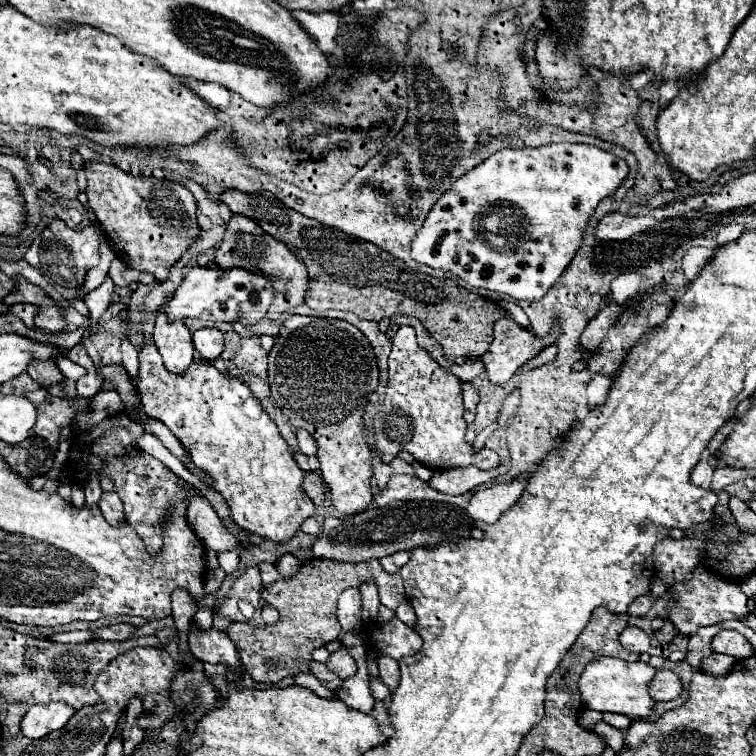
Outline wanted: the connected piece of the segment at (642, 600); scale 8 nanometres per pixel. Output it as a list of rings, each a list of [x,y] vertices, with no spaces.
[[[648,593],[648,595],[644,595],[644,597],[638,597],[632,605],[630,605],[630,609],[628,609],[628,615],[630,617],[642,617],[642,615],[646,615],[648,611],[650,611],[650,605],[656,601],[656,597],[652,595],[652,593]]]

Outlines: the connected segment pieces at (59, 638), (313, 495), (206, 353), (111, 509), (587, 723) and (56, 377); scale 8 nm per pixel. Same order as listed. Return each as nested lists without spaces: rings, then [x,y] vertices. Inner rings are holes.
[[[70,631],[70,633],[54,633],[48,639],[54,643],[82,643],[92,637],[90,631]]]
[[[308,473],[306,475],[306,479],[304,479],[304,491],[312,499],[314,505],[320,505],[326,499],[326,493],[328,493],[328,489],[322,483],[322,477],[318,473]]]
[[[200,329],[192,339],[202,361],[214,361],[224,349],[224,335],[218,329]]]
[[[112,491],[112,493],[102,493],[98,507],[100,507],[104,519],[106,519],[110,525],[118,527],[118,525],[122,523],[122,519],[124,519],[124,509],[122,509],[120,497],[118,497],[114,491]]]
[[[584,711],[582,715],[580,715],[580,727],[582,729],[588,729],[588,731],[592,731],[594,729],[594,725],[596,723],[600,723],[602,721],[602,713],[600,711]]]
[[[44,361],[44,365],[30,365],[28,367],[28,375],[40,387],[46,387],[46,389],[64,381],[64,375],[60,373],[60,369],[56,367],[56,363],[52,363],[52,361]]]

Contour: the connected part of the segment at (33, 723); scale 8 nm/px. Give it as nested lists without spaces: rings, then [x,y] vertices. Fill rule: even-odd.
[[[66,703],[32,705],[22,719],[22,735],[30,739],[40,739],[50,731],[62,729],[72,715],[74,715],[74,709]]]

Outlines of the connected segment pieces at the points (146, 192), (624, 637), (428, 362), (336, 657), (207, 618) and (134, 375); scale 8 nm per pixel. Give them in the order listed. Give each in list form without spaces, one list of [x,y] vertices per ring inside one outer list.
[[[104,163],[86,165],[88,203],[108,235],[116,255],[132,269],[148,271],[156,281],[166,281],[170,267],[200,237],[194,195],[182,185],[156,177],[134,177]]]
[[[628,625],[622,633],[620,633],[620,643],[628,649],[628,651],[638,651],[638,653],[646,653],[650,649],[650,639],[648,635],[634,625]]]
[[[400,327],[392,339],[392,349],[388,357],[388,387],[384,395],[384,411],[376,413],[372,419],[374,429],[374,451],[380,461],[390,463],[402,451],[408,451],[416,461],[424,463],[432,469],[450,469],[450,467],[468,467],[474,465],[478,469],[492,469],[500,465],[500,459],[494,451],[482,449],[482,453],[474,453],[472,445],[464,441],[466,421],[462,419],[462,389],[460,379],[452,375],[448,369],[440,367],[430,355],[418,347],[414,327]]]
[[[340,647],[336,653],[332,653],[332,657],[330,657],[330,661],[326,665],[342,679],[348,679],[348,677],[352,677],[356,673],[356,663],[346,653],[346,647]]]
[[[200,609],[200,611],[196,611],[196,615],[192,617],[190,625],[196,625],[198,631],[210,629],[210,625],[212,625],[212,611],[210,611],[210,609]]]
[[[128,339],[122,341],[122,367],[134,381],[134,387],[138,389],[138,351],[132,347]]]

